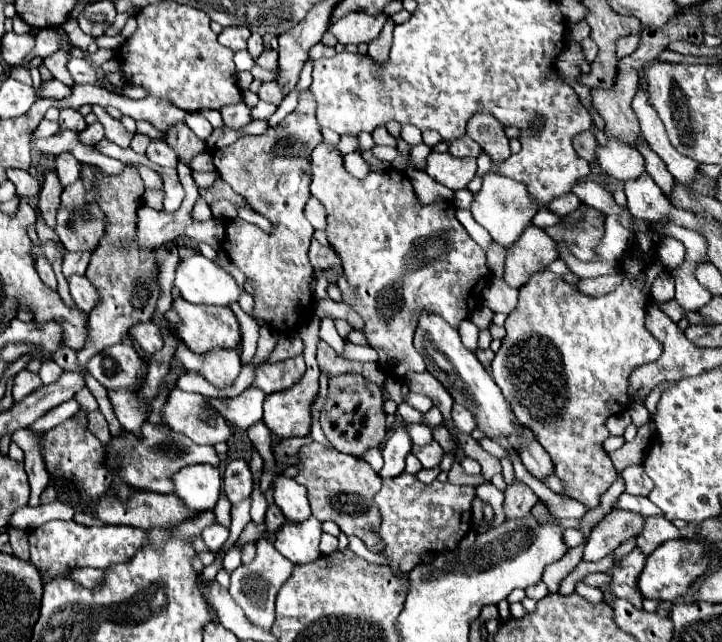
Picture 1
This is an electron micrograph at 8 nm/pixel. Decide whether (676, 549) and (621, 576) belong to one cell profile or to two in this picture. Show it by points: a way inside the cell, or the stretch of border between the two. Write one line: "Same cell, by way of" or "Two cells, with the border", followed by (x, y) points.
Two cells, with the border (643, 598), (642, 592), (638, 587), (638, 577), (640, 576), (640, 573), (642, 573), (642, 569), (644, 569), (647, 556)

